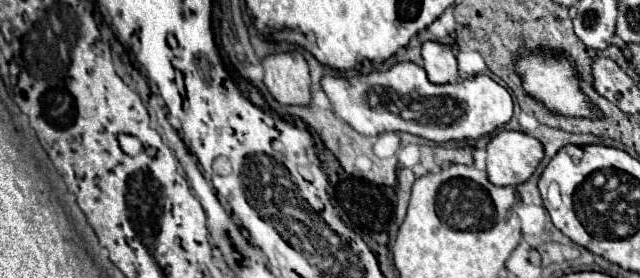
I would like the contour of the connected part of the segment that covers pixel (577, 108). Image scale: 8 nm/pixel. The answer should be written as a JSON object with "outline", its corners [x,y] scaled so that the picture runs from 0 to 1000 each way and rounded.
{"outline":[[[830,194],[823,209],[814,209],[808,223],[808,259],[814,259],[817,273],[817,317],[827,345],[845,360],[858,396],[870,403],[870,410],[883,410],[883,417],[936,417],[933,396],[927,396],[920,381],[920,367],[914,360],[914,345],[908,338],[905,309],[902,309],[902,281],[895,259],[895,237],[886,209],[877,209],[873,223],[864,216],[858,194]]]}

